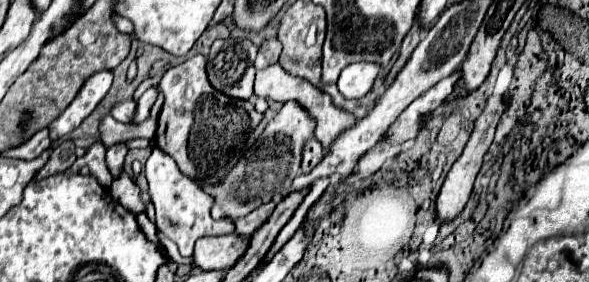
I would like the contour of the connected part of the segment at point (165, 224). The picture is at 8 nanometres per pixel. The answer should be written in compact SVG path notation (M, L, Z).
M154 148L148 162L146 162L146 178L148 178L148 188L156 206L156 228L176 242L180 256L190 258L194 252L194 244L198 238L204 236L220 236L220 234L232 234L234 232L234 220L230 218L220 218L212 220L210 210L214 206L214 198L206 194L196 182L186 178L176 162L166 156L160 148Z

